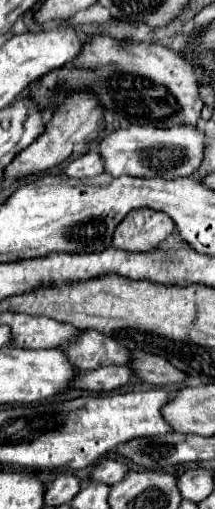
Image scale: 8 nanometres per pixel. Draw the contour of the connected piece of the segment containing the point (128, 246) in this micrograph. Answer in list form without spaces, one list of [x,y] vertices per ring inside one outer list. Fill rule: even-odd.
[[[131,211],[125,215],[113,235],[113,245],[125,251],[149,251],[157,247],[175,229],[173,219],[163,211]]]

